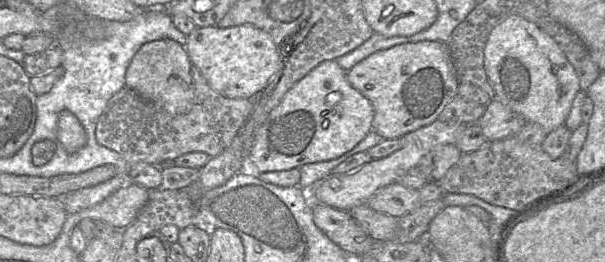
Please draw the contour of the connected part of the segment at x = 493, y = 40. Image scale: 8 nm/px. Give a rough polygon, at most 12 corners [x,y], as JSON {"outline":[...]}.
{"outline":[[538,26],[491,30],[495,98],[547,132],[565,124],[576,72]]}

